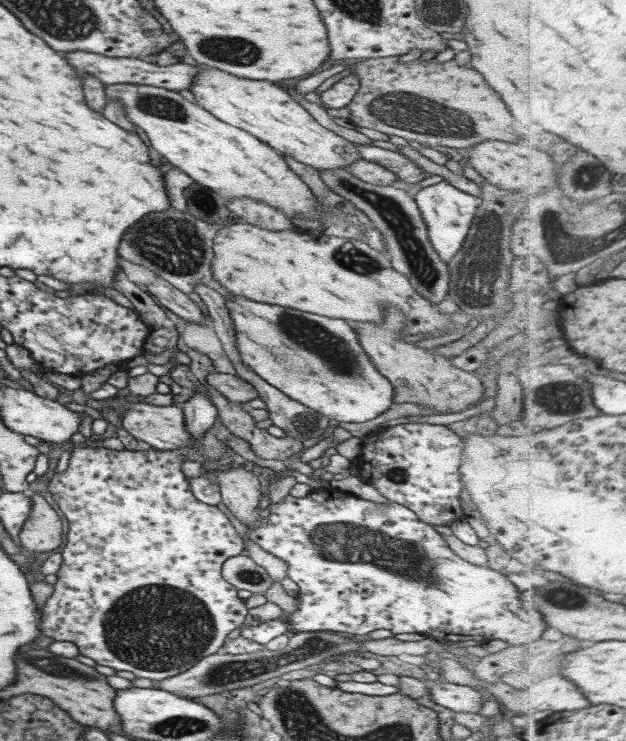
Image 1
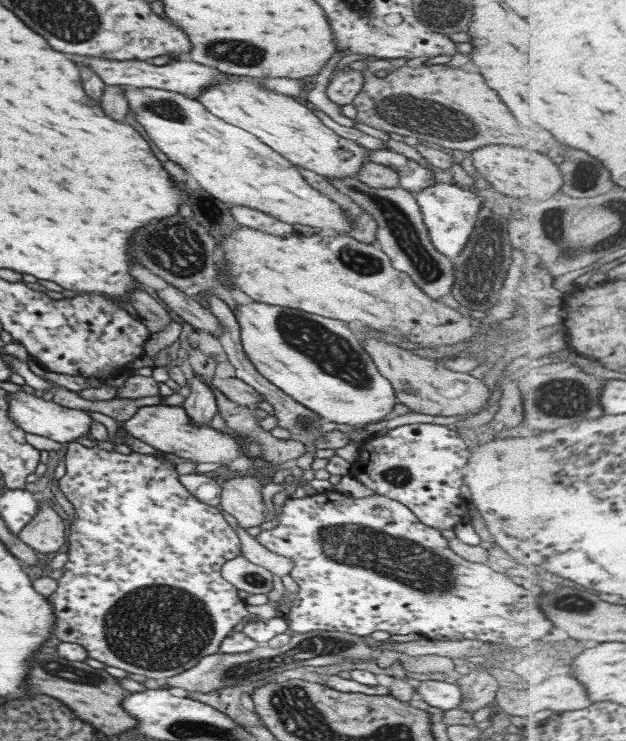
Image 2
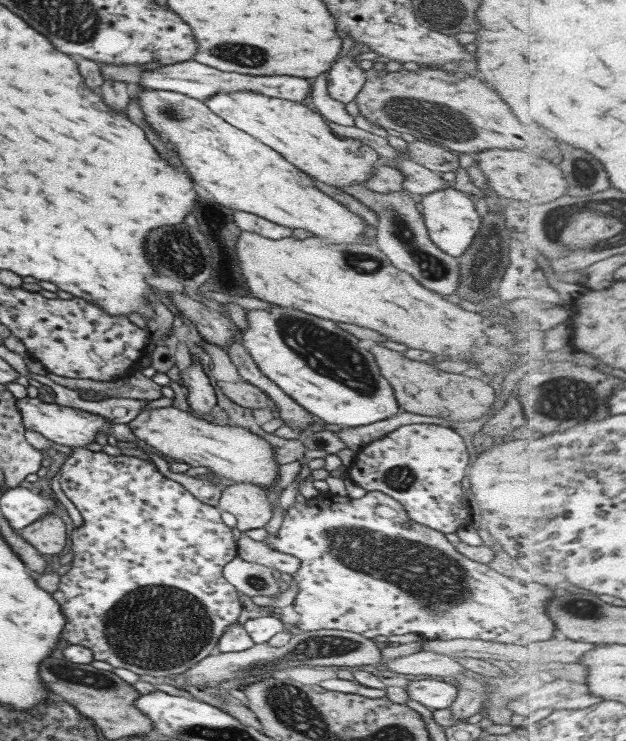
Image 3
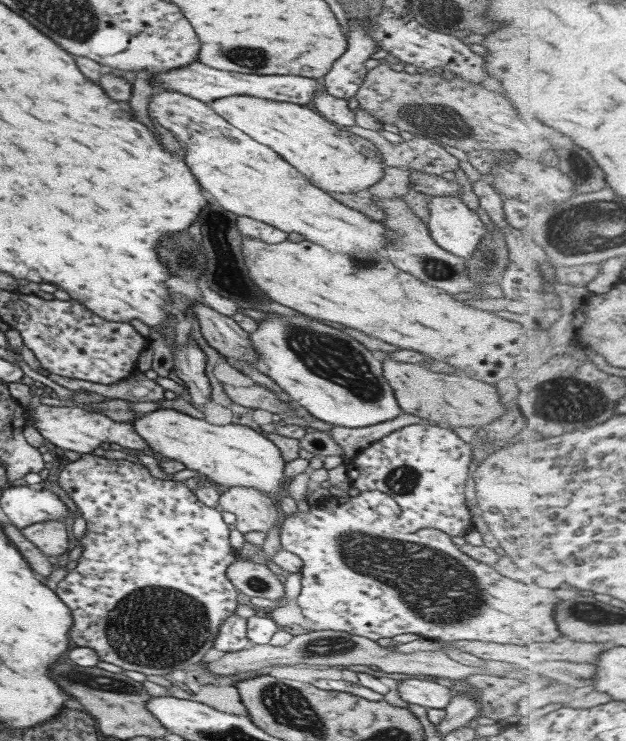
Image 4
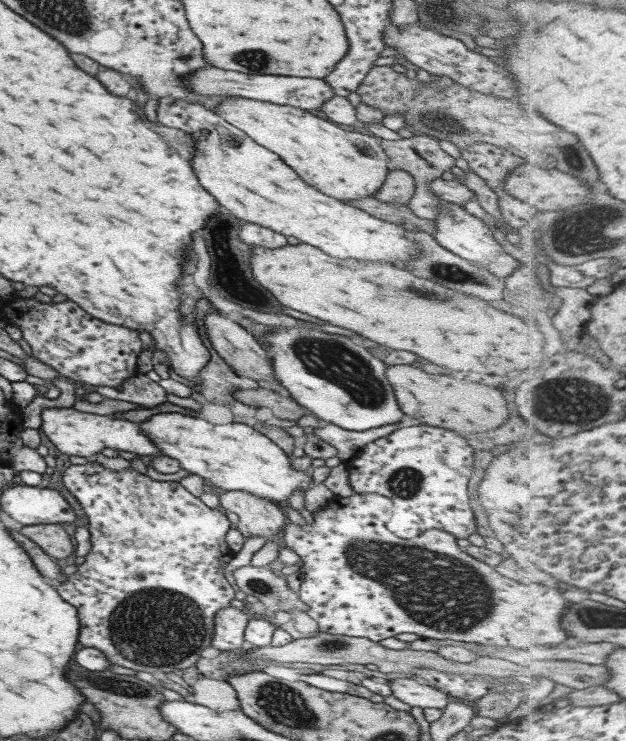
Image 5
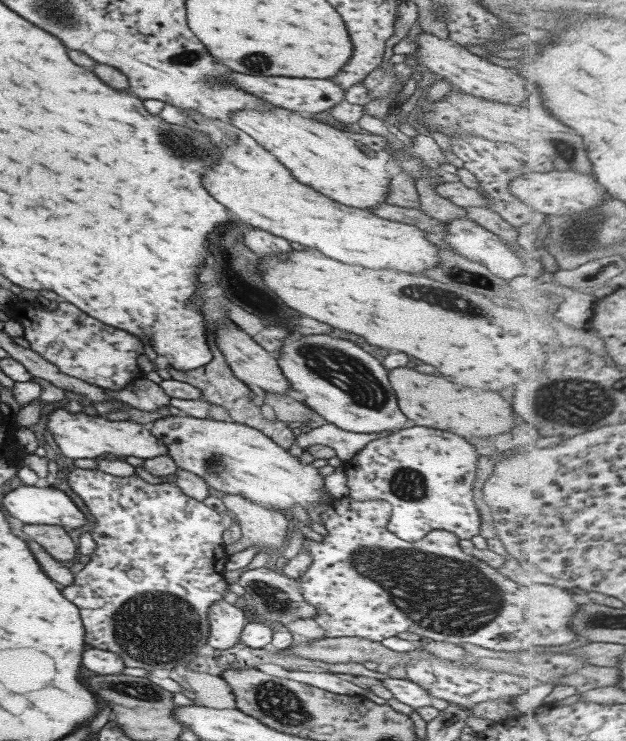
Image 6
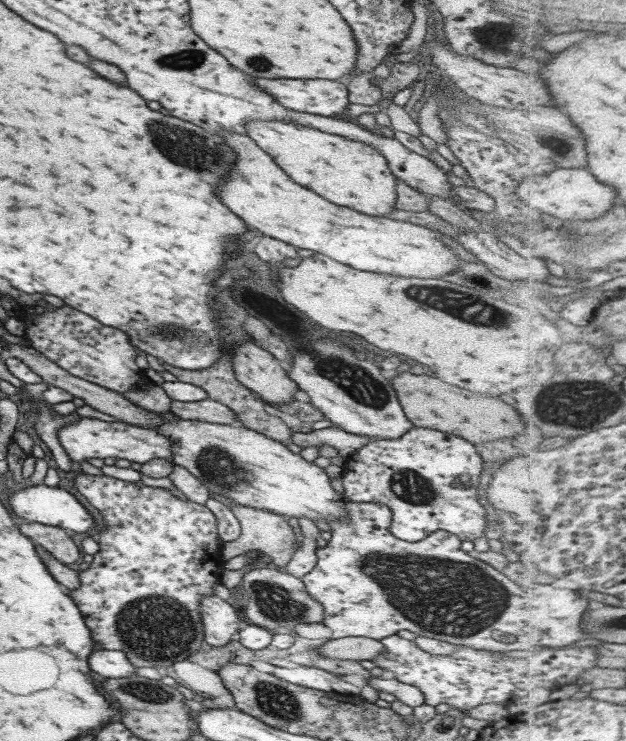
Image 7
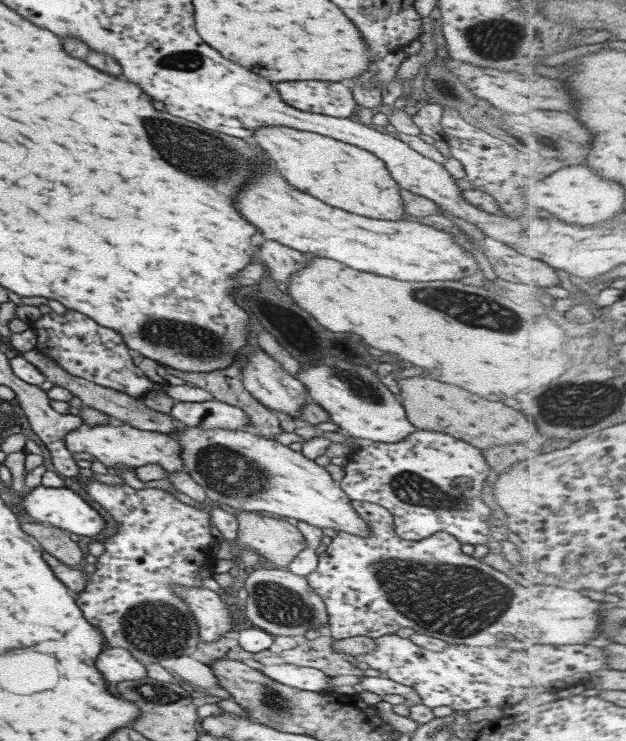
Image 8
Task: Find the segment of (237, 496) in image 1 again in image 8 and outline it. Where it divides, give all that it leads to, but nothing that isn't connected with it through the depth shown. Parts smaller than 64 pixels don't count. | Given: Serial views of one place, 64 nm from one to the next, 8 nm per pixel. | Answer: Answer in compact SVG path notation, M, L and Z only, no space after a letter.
M241 511L237 514L236 522L237 534L234 543L218 543L219 548L215 555L218 560L234 559L236 548L242 546L254 550L258 556L263 556L263 558L273 562L278 568L286 568L295 555L305 546L303 537L295 526L291 526L285 520L271 518L268 514Z

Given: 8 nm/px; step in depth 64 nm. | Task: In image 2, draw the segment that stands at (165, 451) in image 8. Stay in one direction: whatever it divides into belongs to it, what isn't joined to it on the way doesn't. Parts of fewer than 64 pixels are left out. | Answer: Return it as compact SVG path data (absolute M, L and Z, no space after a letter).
M25 392L7 393L7 405L9 405L9 419L17 425L17 428L24 433L44 436L59 444L73 443L79 437L87 438L85 435L89 434L89 426L93 423L84 411L61 407L52 401L47 402Z

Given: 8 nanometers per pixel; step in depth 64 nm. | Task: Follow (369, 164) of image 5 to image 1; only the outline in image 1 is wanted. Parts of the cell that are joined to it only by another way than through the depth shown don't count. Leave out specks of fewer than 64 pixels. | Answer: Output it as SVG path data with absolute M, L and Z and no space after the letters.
M197 67L200 69L188 88L194 102L217 120L248 132L281 156L290 156L316 170L347 169L348 164L361 159L354 143L323 128L319 121L313 120L301 105L274 83L239 78L214 68Z

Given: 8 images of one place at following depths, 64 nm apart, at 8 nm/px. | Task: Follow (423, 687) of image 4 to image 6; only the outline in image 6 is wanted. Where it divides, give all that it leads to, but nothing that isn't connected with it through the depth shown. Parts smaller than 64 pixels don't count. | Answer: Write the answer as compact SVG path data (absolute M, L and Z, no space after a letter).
M387 677L379 680L382 686L391 692L395 700L410 706L413 710L422 706L432 706L438 711L447 708L448 702L435 698L427 692L427 689L421 688L418 684L407 679L395 679Z

